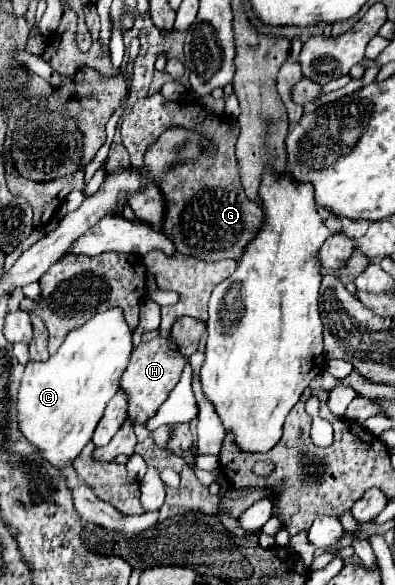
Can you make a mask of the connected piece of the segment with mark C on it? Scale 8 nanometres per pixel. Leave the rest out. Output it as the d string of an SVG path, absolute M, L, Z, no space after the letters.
M115 306L107 312L95 314L91 320L67 334L55 356L45 362L29 362L25 366L17 404L19 430L45 456L45 460L49 460L65 474L79 516L85 522L121 532L125 538L135 538L151 528L157 522L159 510L141 516L121 516L117 508L105 504L105 500L99 500L91 488L87 488L87 484L77 478L73 458L79 456L83 446L91 440L97 420L103 416L107 402L117 394L119 380L127 368L127 360L131 360L131 352L133 332L125 322L123 310Z

